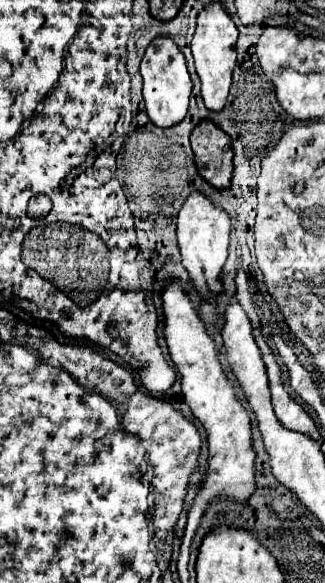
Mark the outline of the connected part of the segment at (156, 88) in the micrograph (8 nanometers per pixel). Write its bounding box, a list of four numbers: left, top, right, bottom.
[141,38,191,128]

